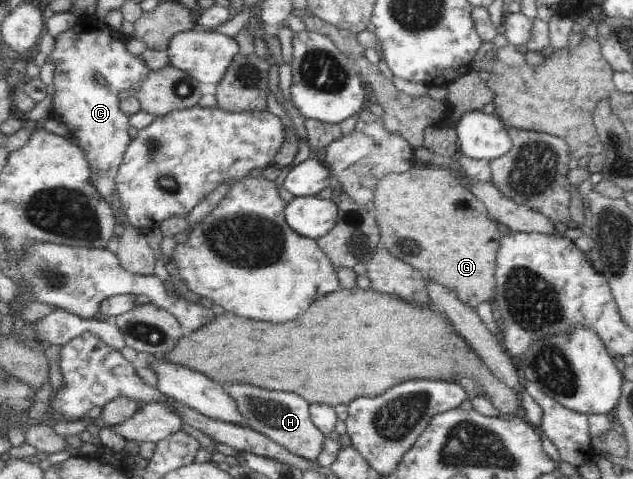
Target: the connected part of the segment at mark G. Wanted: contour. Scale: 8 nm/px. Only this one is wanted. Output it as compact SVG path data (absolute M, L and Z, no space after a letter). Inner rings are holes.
M424 166L414 167L409 172L403 174L393 173L388 176L384 176L382 181L378 184L375 191L375 217L381 228L382 240L384 241L386 248L390 249L392 254L396 257L402 258L402 261L410 262L414 267L414 270L418 272L424 272L428 278L432 278L434 282L438 282L442 286L449 288L452 292L455 292L455 296L459 302L462 302L466 306L476 307L478 304L486 301L490 302L492 294L494 294L494 264L495 253L499 248L500 232L498 232L496 223L487 216L486 208L470 194L469 190L462 190L458 184L450 182L450 176L448 172L444 172L441 167Z

